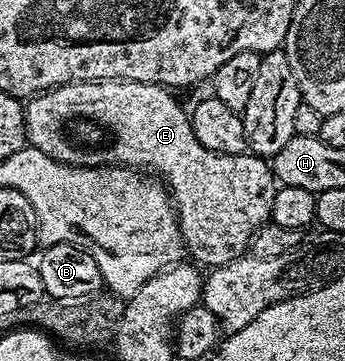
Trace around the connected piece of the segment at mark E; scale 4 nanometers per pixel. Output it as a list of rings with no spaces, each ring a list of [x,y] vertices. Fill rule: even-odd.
[[[73,82],[72,84],[64,84],[58,86],[55,90],[46,90],[43,94],[36,94],[29,99],[24,106],[24,129],[29,145],[35,146],[40,152],[44,152],[46,156],[52,156],[52,160],[63,162],[69,166],[128,166],[137,168],[142,172],[153,172],[164,183],[172,201],[175,211],[178,215],[178,227],[182,233],[182,245],[185,253],[190,254],[195,263],[202,268],[213,268],[215,266],[223,266],[232,260],[243,257],[250,249],[250,242],[254,238],[254,234],[262,226],[270,221],[270,213],[272,212],[272,200],[276,189],[276,179],[271,163],[265,157],[259,156],[253,152],[244,154],[217,154],[208,148],[204,148],[204,144],[200,144],[200,140],[196,140],[196,132],[192,132],[192,124],[190,123],[187,111],[182,111],[182,106],[173,98],[171,91],[164,86],[156,84],[148,84],[147,82]]]

